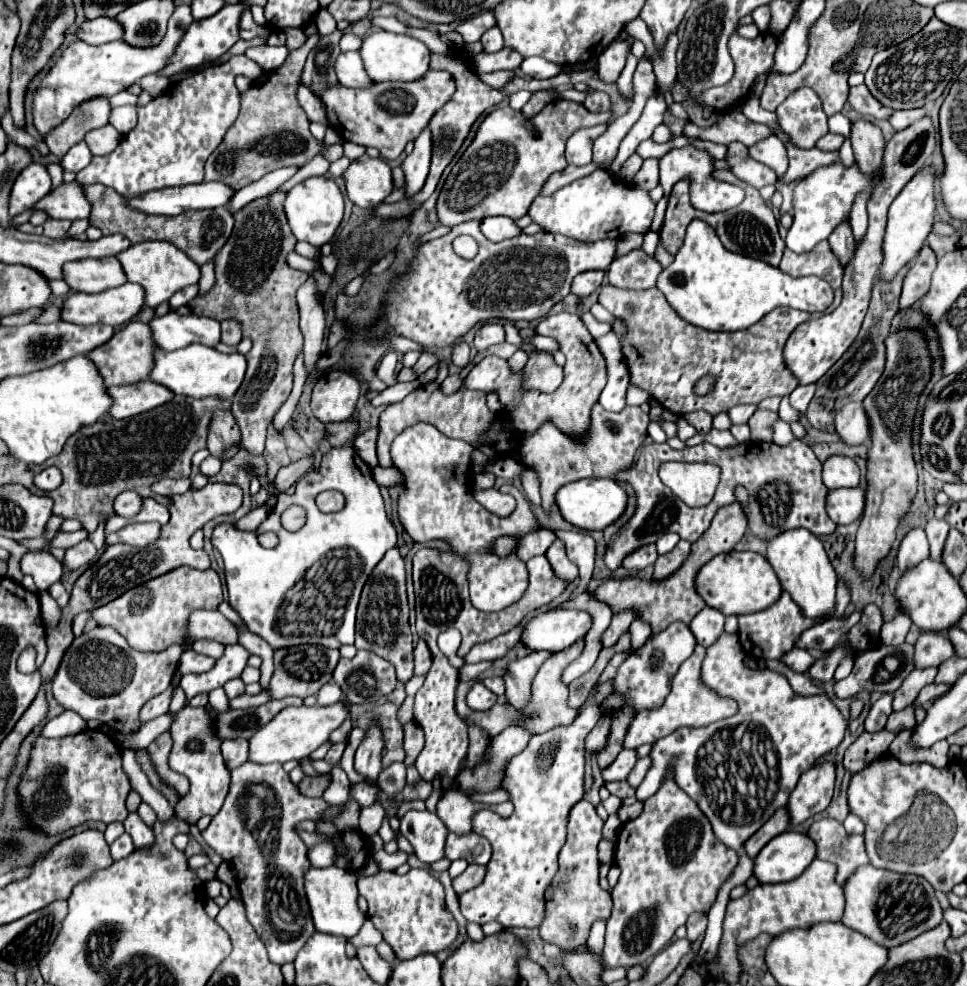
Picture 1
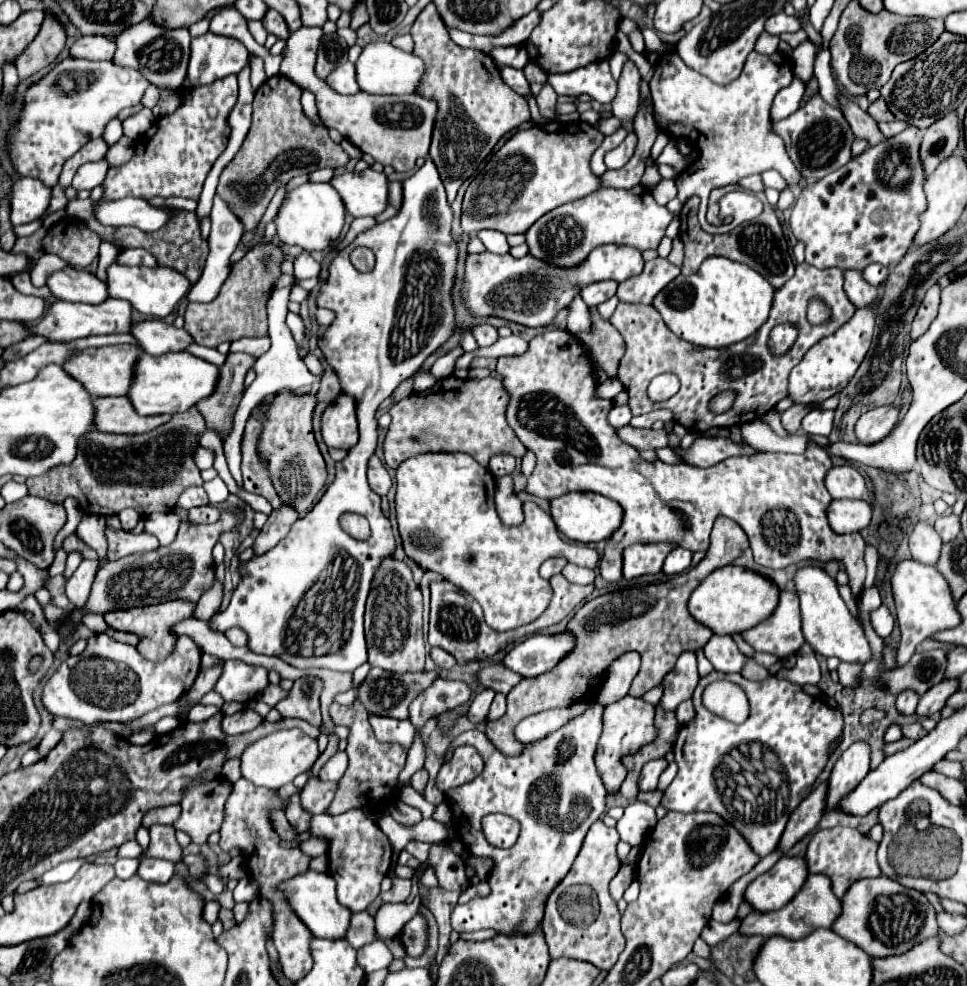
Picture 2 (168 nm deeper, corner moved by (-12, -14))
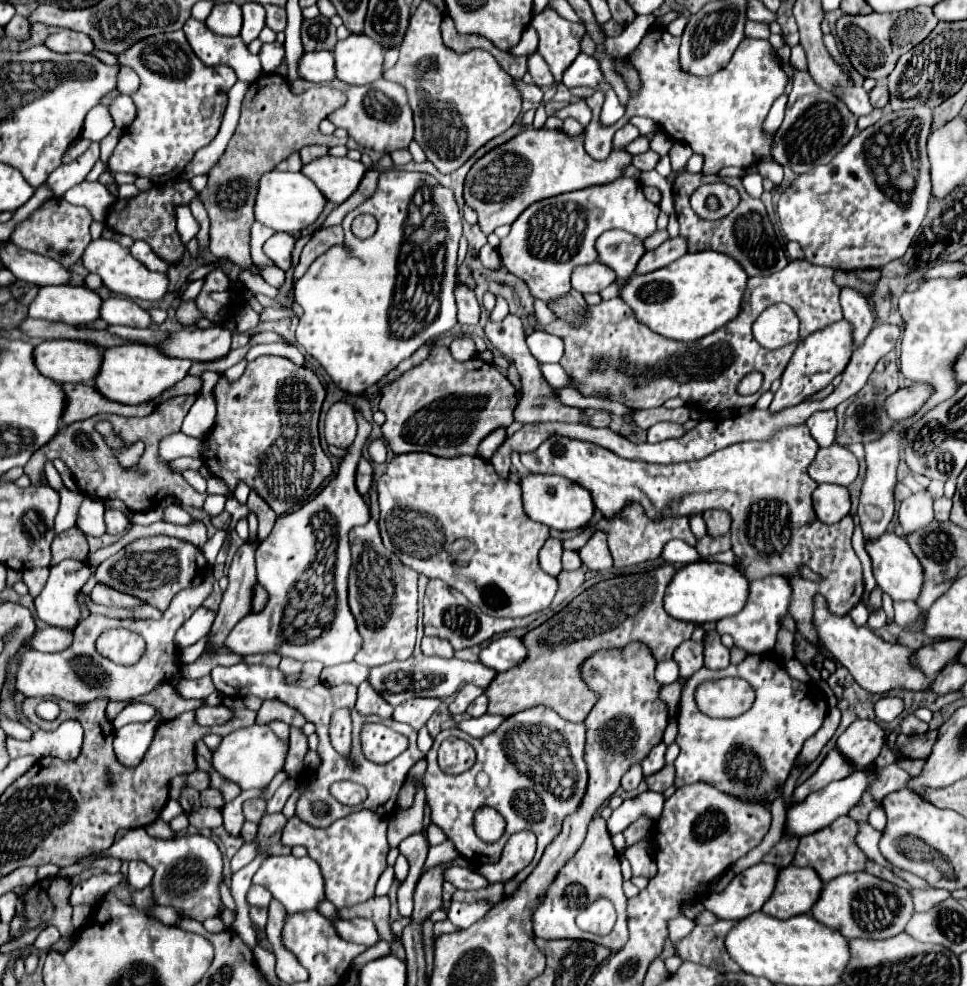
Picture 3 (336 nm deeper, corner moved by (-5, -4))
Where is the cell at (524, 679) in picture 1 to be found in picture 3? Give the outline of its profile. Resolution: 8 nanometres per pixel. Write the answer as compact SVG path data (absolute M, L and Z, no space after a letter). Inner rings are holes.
M414 654L404 662L390 662L378 668L370 670L370 684L380 692L380 696L386 696L386 680L388 680L388 704L398 706L404 700L410 698L448 698L454 692L458 692L464 684L476 684L480 688L488 688L490 680L494 680L498 672L490 672L490 668L482 668L478 662L466 662L458 658L434 658L424 654Z

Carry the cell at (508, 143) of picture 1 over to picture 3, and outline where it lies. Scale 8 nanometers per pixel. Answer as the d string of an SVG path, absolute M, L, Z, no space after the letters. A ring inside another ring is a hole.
M524 128L510 142L482 156L468 172L464 198L478 212L478 226L488 236L502 224L512 224L530 204L588 186L602 186L618 180L632 156L624 150L612 150L606 160L594 160L586 154L582 134L568 138L564 132Z

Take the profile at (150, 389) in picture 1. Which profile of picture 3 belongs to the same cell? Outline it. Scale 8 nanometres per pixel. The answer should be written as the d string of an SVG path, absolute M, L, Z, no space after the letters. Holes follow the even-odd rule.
M66 382L62 384L62 390L66 394L66 404L62 412L62 424L72 424L78 420L92 418L96 414L118 414L118 416L148 416L154 410L152 402L146 404L114 404L112 400L102 400L98 392L94 392L94 386L82 384L82 382Z

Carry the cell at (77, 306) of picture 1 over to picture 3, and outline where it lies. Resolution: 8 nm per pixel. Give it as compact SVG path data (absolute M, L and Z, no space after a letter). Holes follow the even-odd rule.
M40 286L28 308L28 316L86 326L98 320L100 302L102 298L86 286Z

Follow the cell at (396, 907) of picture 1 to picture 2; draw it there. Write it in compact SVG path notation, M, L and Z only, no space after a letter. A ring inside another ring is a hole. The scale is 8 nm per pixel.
M423 914L413 916L397 934L397 940L403 944L407 956L421 958L429 946L429 924Z

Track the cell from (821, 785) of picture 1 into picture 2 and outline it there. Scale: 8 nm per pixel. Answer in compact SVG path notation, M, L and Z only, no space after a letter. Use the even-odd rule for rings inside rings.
M855 742L835 762L833 772L827 780L827 798L825 798L827 812L837 810L841 800L853 788L859 786L859 782L867 776L867 772L869 772L869 744Z

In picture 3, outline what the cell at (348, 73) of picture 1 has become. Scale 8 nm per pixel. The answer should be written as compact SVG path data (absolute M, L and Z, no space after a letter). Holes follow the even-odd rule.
M304 52L298 62L298 76L308 82L332 82L334 80L334 56L332 52Z

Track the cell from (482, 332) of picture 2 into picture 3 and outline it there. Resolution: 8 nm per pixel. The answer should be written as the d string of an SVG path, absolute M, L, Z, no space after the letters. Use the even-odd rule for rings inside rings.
M458 284L454 288L456 306L458 306L458 322L460 324L478 324L480 318L480 304L474 296L474 290L466 284Z

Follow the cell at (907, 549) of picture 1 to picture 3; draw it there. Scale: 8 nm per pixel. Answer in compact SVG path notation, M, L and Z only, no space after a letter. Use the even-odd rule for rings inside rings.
M928 490L914 492L910 498L906 498L902 502L902 506L898 510L898 518L900 518L900 524L906 534L930 524L930 520L934 520L932 494Z

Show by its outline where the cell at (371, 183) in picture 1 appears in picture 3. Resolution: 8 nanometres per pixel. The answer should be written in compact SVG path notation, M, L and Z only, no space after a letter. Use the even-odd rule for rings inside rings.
M320 156L300 170L306 178L310 178L322 196L334 204L342 204L360 184L366 166L362 162L354 162L348 156Z

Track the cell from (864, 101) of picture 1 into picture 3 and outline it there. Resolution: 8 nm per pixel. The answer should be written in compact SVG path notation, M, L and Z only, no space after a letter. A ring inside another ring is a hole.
M882 84L874 86L872 92L870 92L870 102L872 102L872 106L876 106L876 108L884 108L884 106L888 104L888 88L882 86Z

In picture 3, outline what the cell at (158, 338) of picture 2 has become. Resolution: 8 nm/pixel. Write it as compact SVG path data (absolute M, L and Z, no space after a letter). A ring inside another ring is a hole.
M106 298L100 306L100 318L106 324L126 324L126 326L138 326L148 328L152 324L146 310L142 310L138 304L126 298Z

